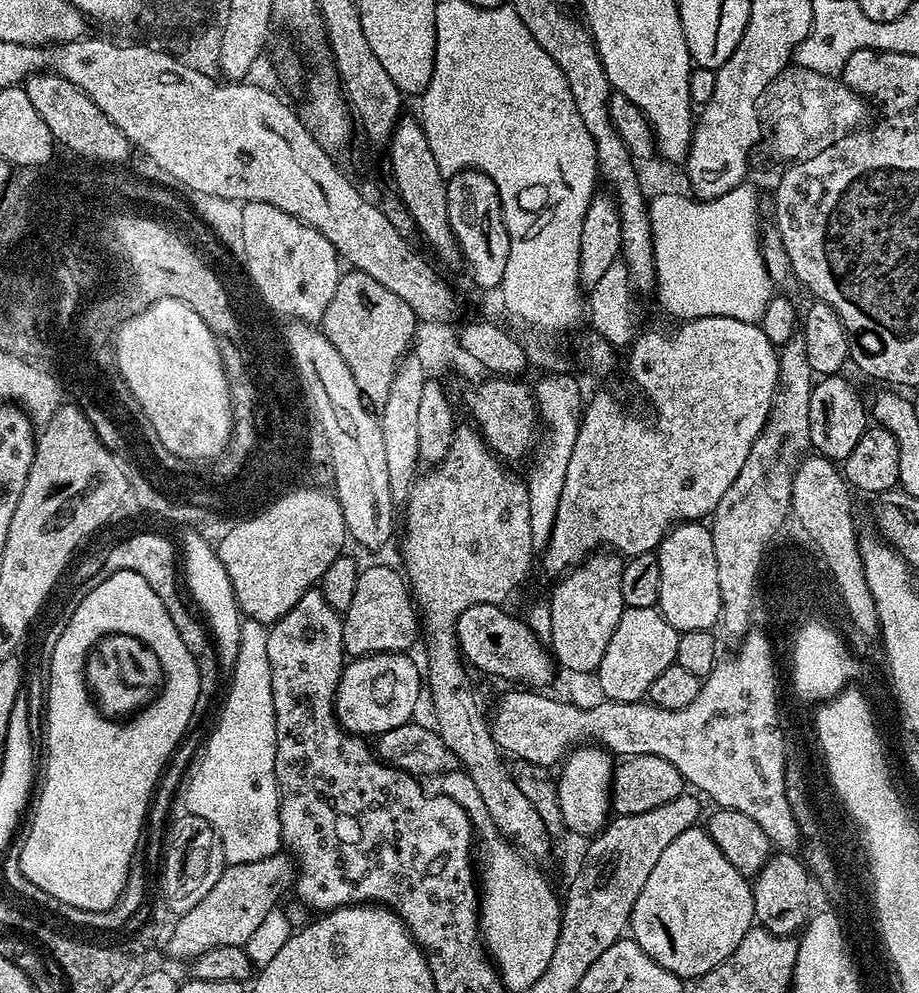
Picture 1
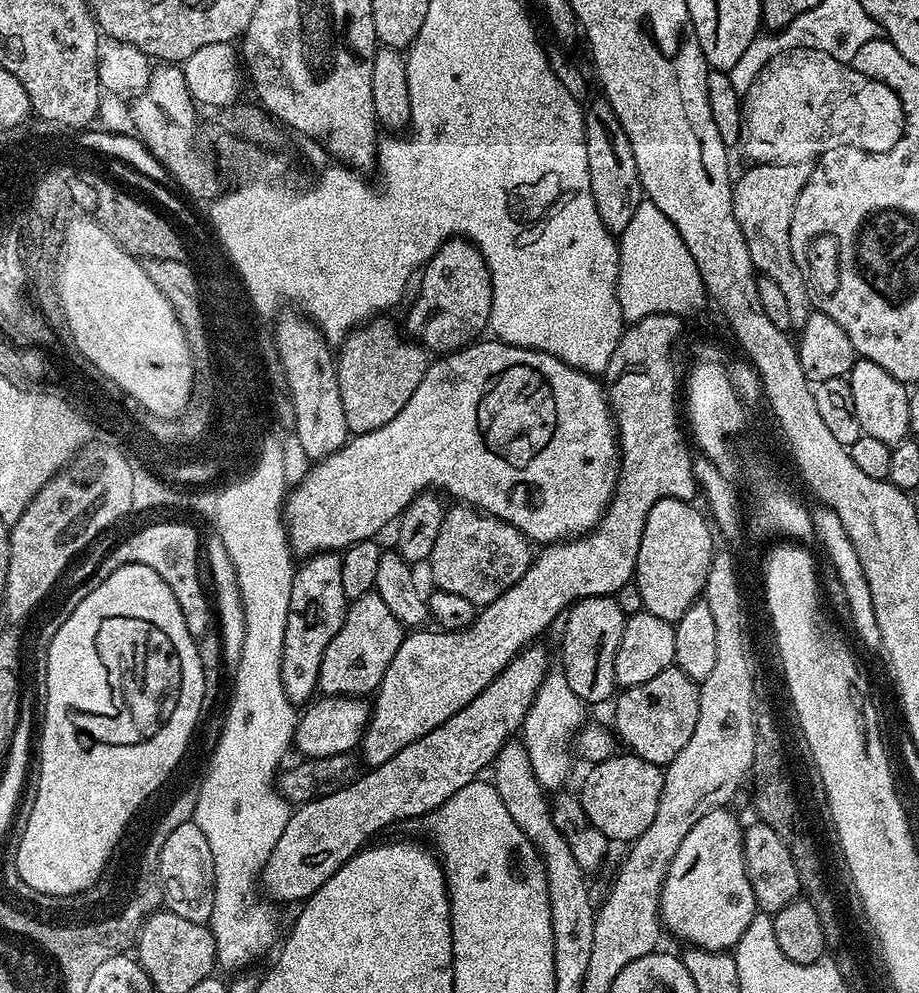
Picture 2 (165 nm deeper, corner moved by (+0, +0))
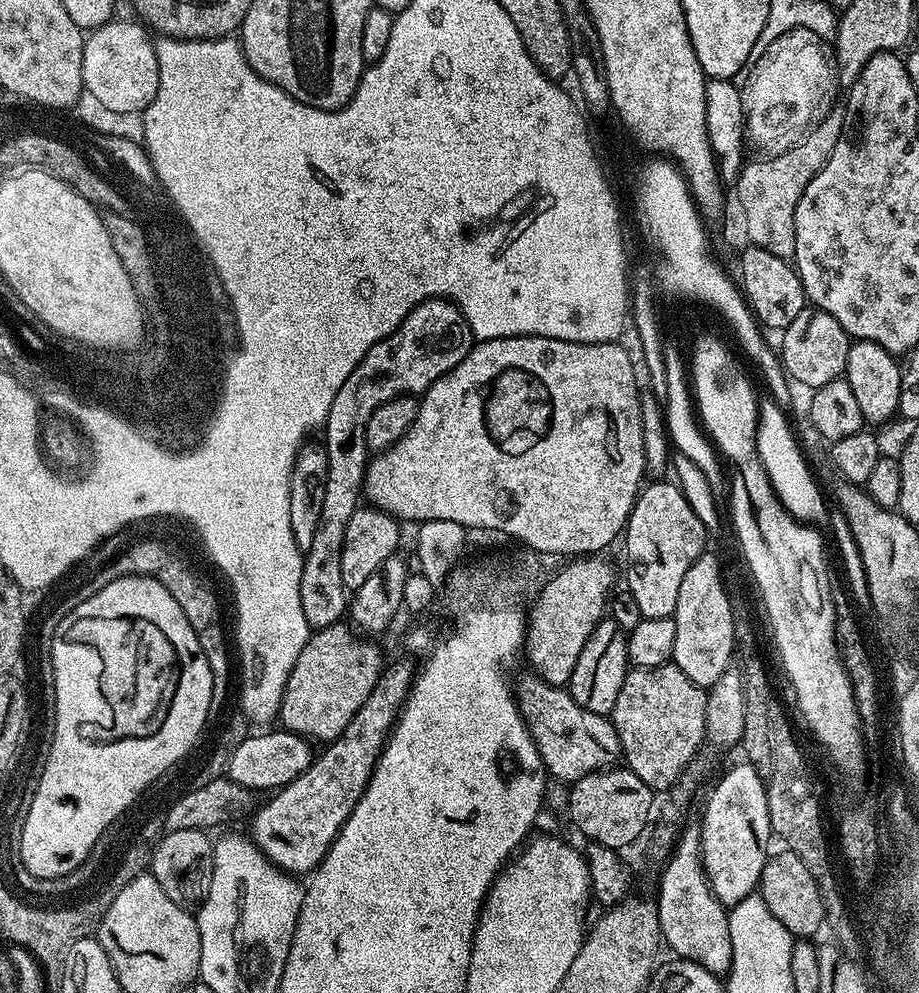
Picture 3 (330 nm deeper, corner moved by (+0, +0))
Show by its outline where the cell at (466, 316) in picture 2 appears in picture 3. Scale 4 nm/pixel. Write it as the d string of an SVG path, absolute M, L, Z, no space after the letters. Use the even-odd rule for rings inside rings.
M443 298L422 302L408 315L396 331L390 333L382 342L378 342L354 366L354 374L342 382L342 390L334 397L330 406L328 419L322 425L324 441L322 447L328 458L328 473L326 474L326 498L322 502L322 518L318 518L318 530L314 534L314 542L310 544L310 550L303 555L304 569L302 570L302 582L300 593L302 594L302 612L306 614L306 622L309 629L319 630L331 624L341 623L342 617L347 613L350 603L349 589L342 582L342 542L346 538L346 526L357 508L362 504L364 490L364 473L370 459L370 449L364 441L364 427L366 422L374 414L376 408L398 399L400 396L419 397L430 385L438 382L466 354L471 350L474 337L466 318L460 313L460 307L452 301Z

